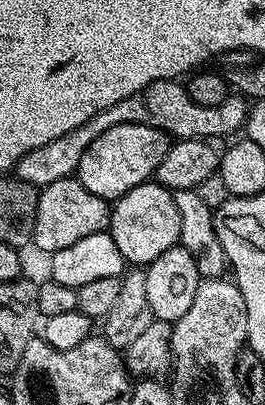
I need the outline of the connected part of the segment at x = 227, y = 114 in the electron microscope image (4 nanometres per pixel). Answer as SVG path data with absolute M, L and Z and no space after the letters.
M157 80L144 86L144 90L124 98L124 102L116 102L116 106L108 106L108 110L84 122L84 126L76 126L76 130L20 158L16 165L16 175L19 180L28 182L39 190L52 182L71 179L77 173L84 150L88 150L88 146L92 146L92 142L96 142L96 138L100 138L104 130L112 130L112 126L121 124L152 126L156 130L165 132L174 140L212 138L213 136L230 138L233 132L241 133L245 129L247 111L247 101L241 95L230 95L227 100L220 102L220 106L196 106L196 102L188 98L185 83L178 80Z

